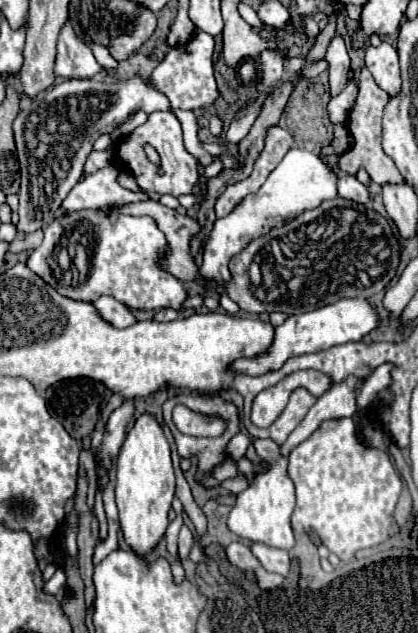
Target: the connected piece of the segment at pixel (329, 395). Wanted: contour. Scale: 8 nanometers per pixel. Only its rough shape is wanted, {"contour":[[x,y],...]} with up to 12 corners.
{"contour":[[357,377],[319,397],[279,447],[287,457],[323,421],[351,417],[361,389]]}

